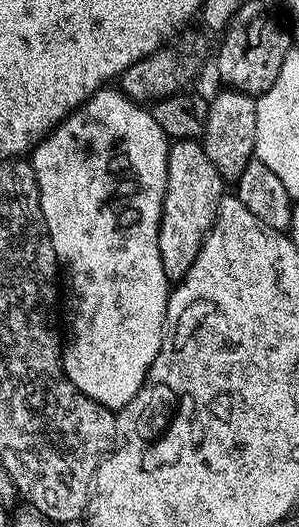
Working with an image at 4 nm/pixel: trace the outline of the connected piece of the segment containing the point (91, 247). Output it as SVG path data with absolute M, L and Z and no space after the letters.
M102 88L96 94L92 94L87 101L81 103L81 107L73 111L68 118L64 118L50 134L45 135L31 151L31 161L33 171L35 172L35 180L39 184L39 200L43 208L43 220L49 229L51 236L51 244L55 248L55 256L58 263L63 267L63 274L69 277L69 290L73 293L73 303L69 306L69 334L67 330L67 341L64 343L61 351L61 363L65 369L67 380L71 380L71 384L75 384L75 388L79 388L79 392L83 392L83 396L87 396L91 400L95 400L99 404L103 404L108 410L120 412L125 406L131 404L131 400L139 392L139 388L145 383L145 378L149 375L151 364L155 360L155 356L159 356L161 351L161 340L165 336L165 309L169 306L169 296L171 293L171 283L167 275L163 272L163 260L159 256L159 224L161 223L161 209L163 208L163 200L165 199L165 189L167 188L167 160L169 159L169 148L171 139L163 132L163 128L159 128L159 124L155 124L152 113L142 103L132 102L126 94L121 93L117 88Z

